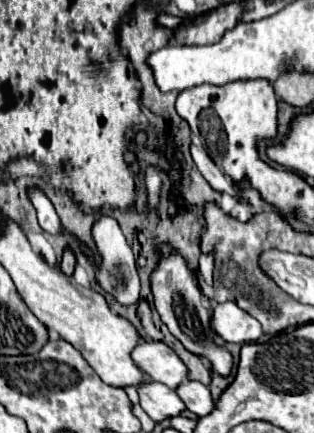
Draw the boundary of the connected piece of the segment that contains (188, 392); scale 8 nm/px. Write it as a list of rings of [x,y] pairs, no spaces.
[[[188,381],[182,383],[176,393],[180,395],[180,399],[186,403],[186,407],[198,415],[198,417],[206,417],[208,413],[212,413],[216,409],[216,401],[210,395],[210,389],[198,381]]]

